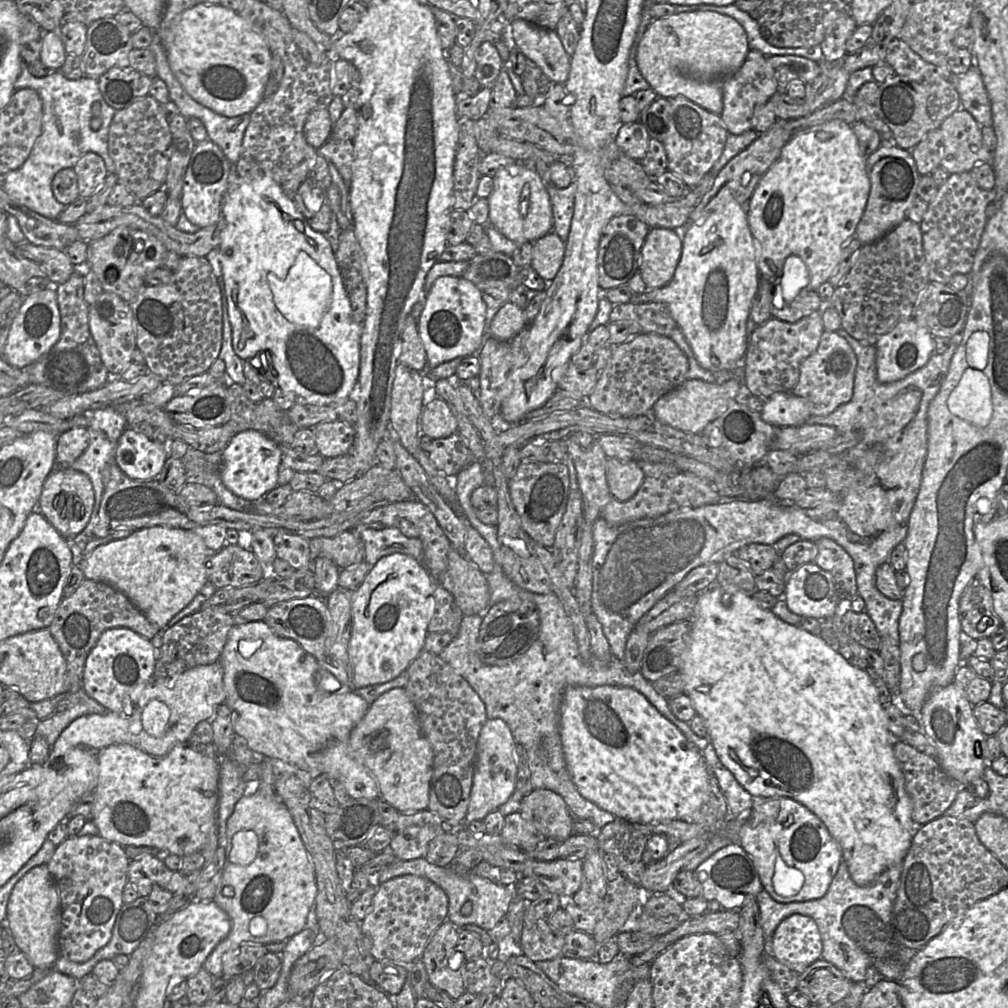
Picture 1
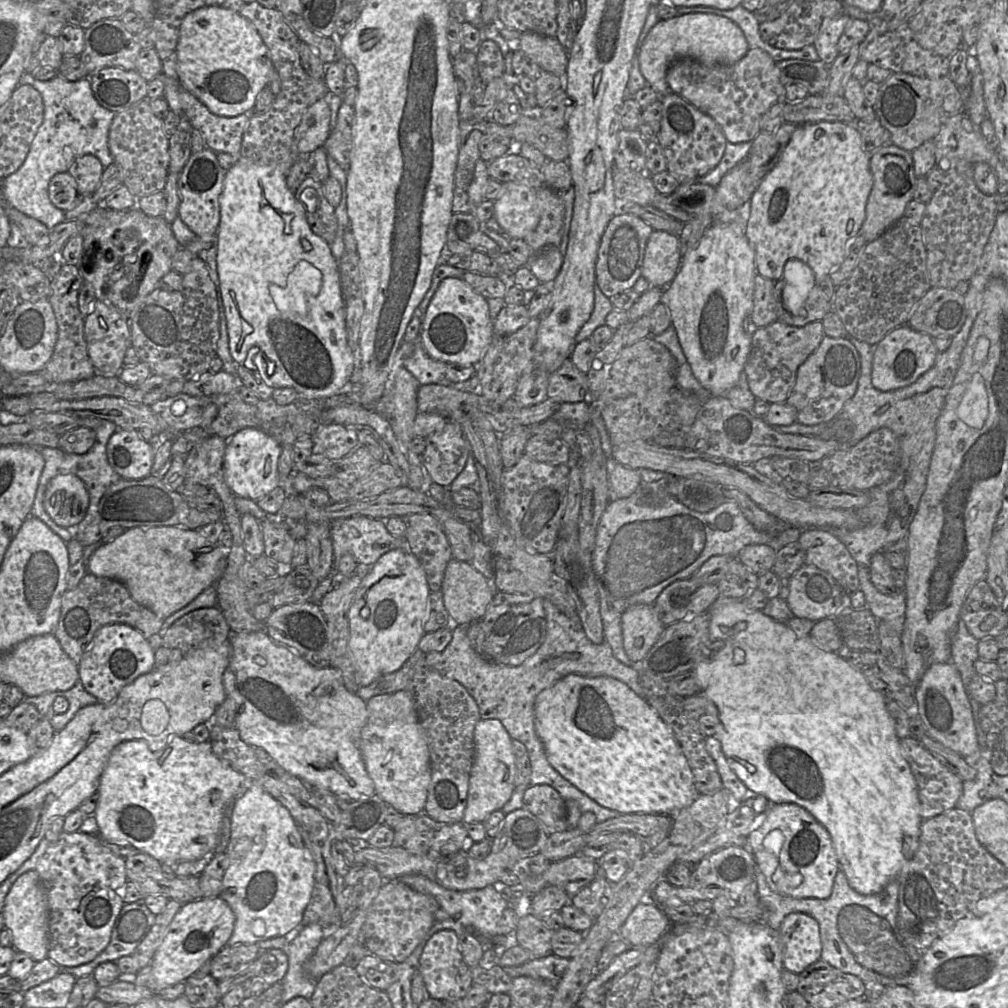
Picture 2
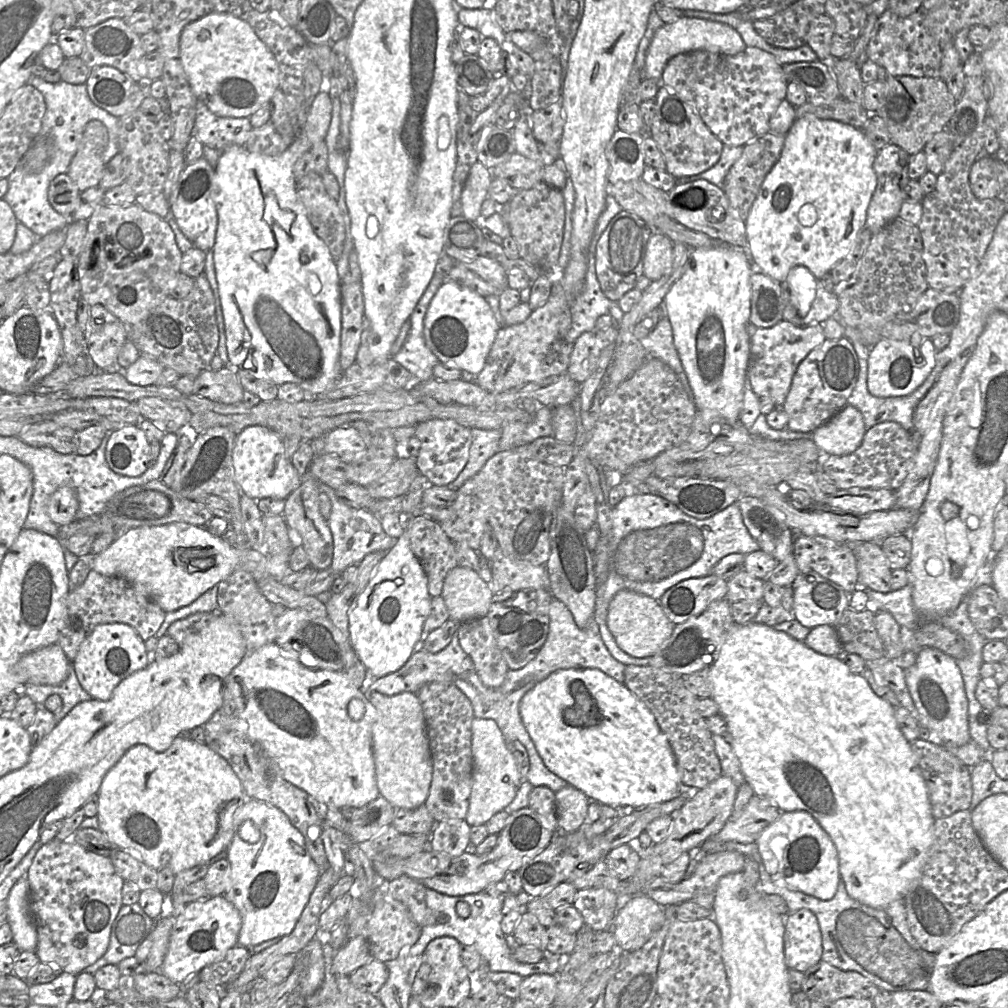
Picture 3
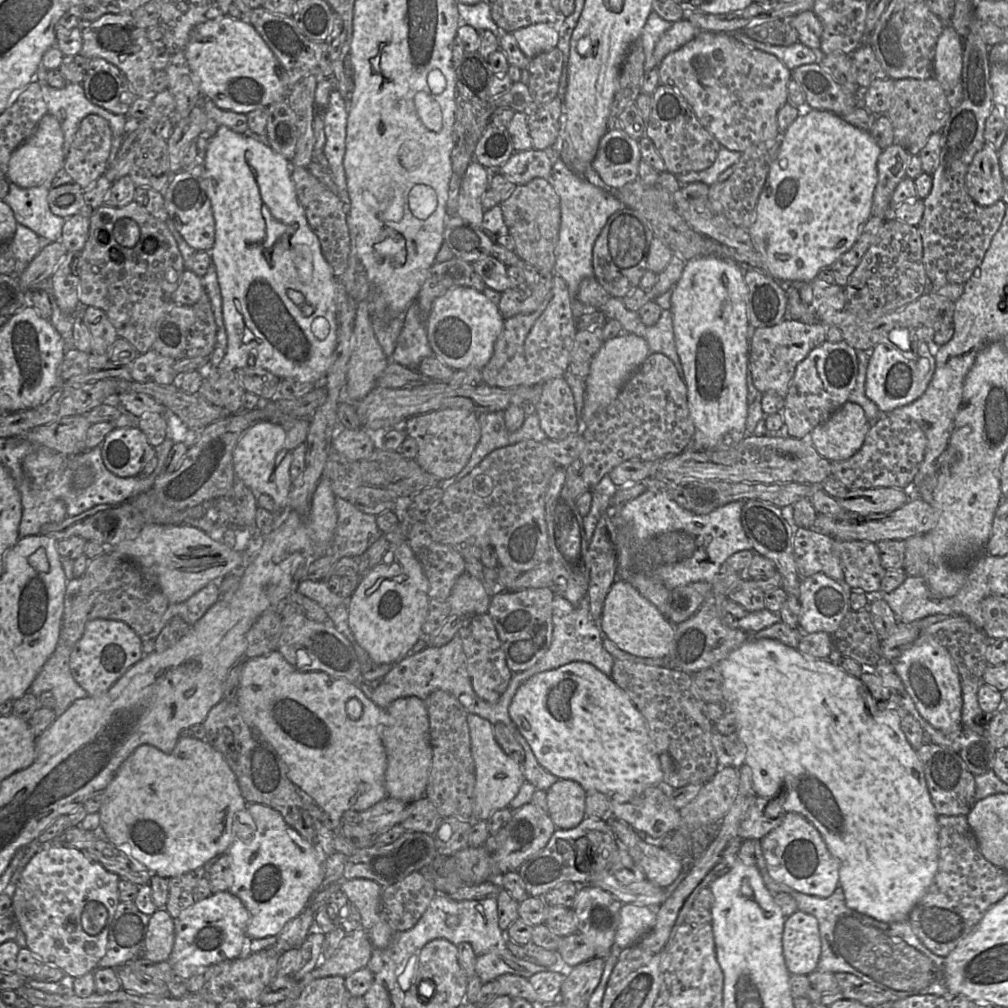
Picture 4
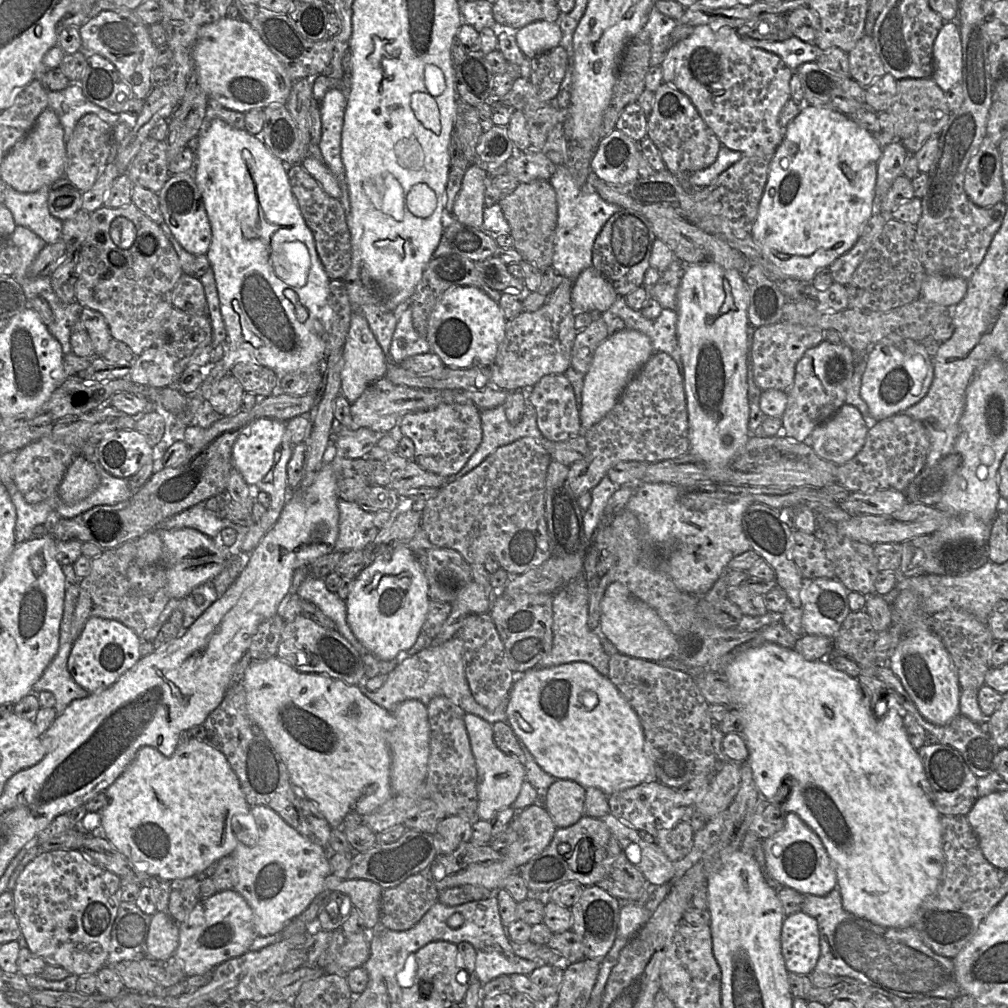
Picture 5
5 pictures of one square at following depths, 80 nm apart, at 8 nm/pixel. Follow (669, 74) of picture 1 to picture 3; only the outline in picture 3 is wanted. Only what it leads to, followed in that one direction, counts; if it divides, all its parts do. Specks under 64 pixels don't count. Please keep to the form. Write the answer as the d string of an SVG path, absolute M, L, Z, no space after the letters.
M683 16L676 22L664 24L655 32L646 54L645 77L660 81L668 61L677 54L704 50L733 56L745 48L741 35L731 26L721 22Z

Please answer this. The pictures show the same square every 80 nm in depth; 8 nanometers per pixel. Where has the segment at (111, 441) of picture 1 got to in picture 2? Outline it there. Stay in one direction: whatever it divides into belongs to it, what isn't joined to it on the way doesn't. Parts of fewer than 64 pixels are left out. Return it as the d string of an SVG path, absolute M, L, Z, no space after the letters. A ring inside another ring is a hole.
M104 420L103 423L95 429L96 440L92 448L85 454L72 454L62 451L60 448L43 447L39 448L40 453L44 457L45 465L39 479L39 484L31 510L31 516L43 521L53 532L55 532L65 542L75 539L76 533L83 532L94 520L99 510L99 503L108 488L118 481L118 475L110 466L107 458L107 443L110 437L118 430L115 423ZM73 474L79 477L85 484L89 493L89 506L83 520L73 529L66 529L55 524L44 509L44 496L50 481L58 475Z

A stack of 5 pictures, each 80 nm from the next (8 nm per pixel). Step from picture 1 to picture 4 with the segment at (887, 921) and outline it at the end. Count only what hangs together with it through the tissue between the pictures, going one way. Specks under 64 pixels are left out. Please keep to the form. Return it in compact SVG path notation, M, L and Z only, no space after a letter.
M755 840L755 855L756 867L767 889L772 894L784 892L792 895L799 911L817 919L821 954L816 970L854 974L865 983L899 998L926 994L950 997L944 979L945 959L933 954L922 944L908 920L886 923L848 908L839 884L827 898L795 891L785 884L775 882L769 876L760 840Z

